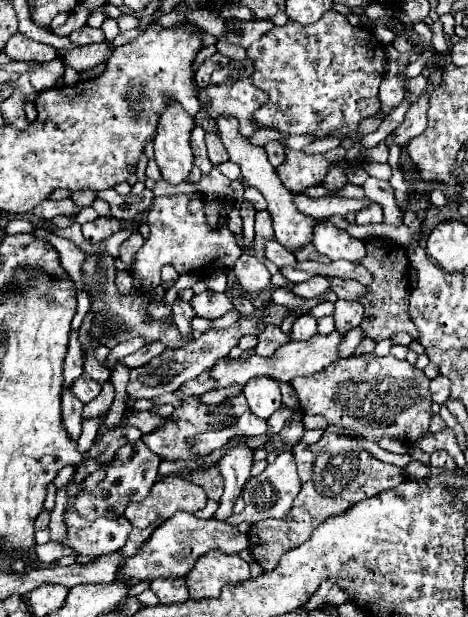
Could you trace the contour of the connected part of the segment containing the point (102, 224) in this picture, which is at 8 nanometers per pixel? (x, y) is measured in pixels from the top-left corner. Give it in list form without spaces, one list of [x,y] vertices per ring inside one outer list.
[[[98,217],[98,219],[82,225],[84,237],[86,237],[88,241],[94,241],[94,243],[108,239],[110,235],[118,233],[120,229],[122,229],[122,225],[120,225],[120,221],[114,219],[114,217]]]

